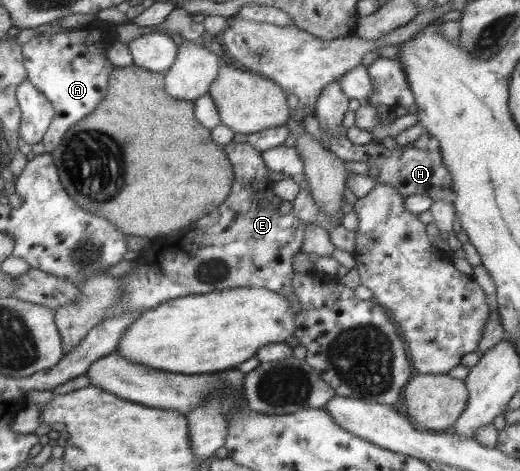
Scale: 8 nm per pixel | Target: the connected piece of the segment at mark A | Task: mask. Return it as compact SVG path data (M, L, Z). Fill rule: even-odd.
M89 22L81 28L62 30L58 34L41 33L21 46L28 81L48 97L54 108L52 122L40 140L45 153L50 153L60 143L68 128L93 112L104 97L107 75L115 67L106 57L107 48L116 40L112 33L106 28L97 28L97 22Z

